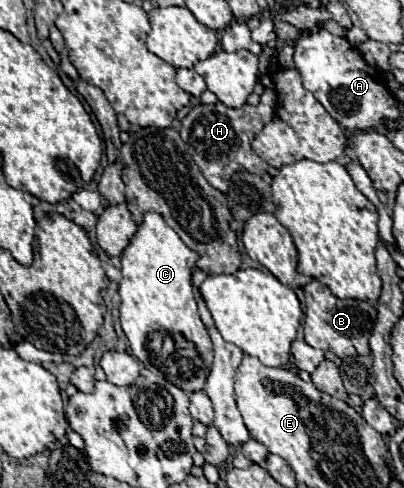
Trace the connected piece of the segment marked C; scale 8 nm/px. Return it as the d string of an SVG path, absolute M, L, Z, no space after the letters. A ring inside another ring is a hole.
M148 212L122 254L122 282L118 290L122 296L120 322L134 356L148 370L160 370L184 392L204 388L214 358L212 342L200 320L190 284L196 260L198 254L180 240L164 218L156 212ZM176 334L182 336L184 342L174 340Z

